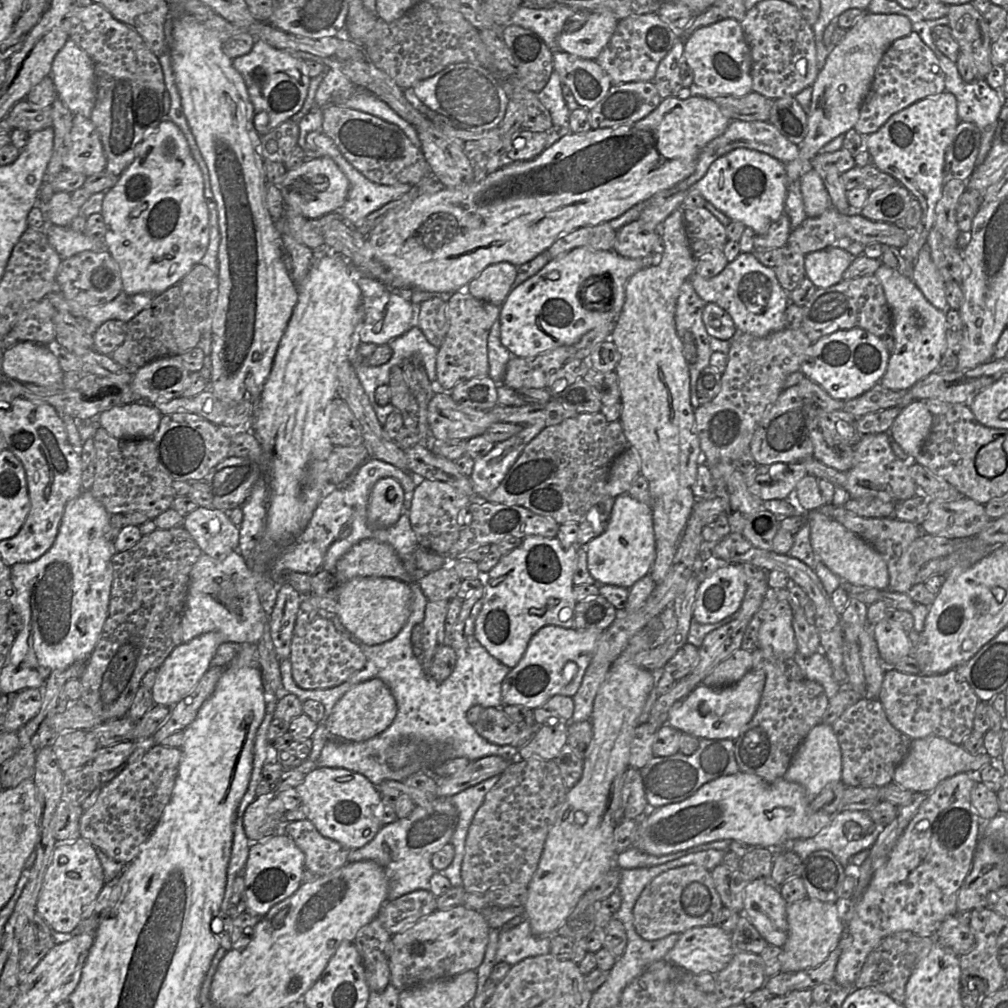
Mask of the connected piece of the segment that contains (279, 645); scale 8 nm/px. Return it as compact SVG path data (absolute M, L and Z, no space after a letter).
M291 585L280 586L276 603L269 616L270 635L279 660L290 657L290 646L296 616L303 595Z

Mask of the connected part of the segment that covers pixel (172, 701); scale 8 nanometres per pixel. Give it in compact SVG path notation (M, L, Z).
M208 632L176 646L159 668L151 689L155 704L173 707L186 697L210 668L217 648L224 642L219 632Z

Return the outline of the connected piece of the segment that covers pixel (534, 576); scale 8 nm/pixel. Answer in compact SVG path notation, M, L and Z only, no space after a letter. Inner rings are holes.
M527 536L522 544L506 556L488 573L485 597L478 614L474 637L496 659L514 668L524 656L532 636L546 625L574 628L575 607L573 577L577 564L577 549L564 547L557 537Z

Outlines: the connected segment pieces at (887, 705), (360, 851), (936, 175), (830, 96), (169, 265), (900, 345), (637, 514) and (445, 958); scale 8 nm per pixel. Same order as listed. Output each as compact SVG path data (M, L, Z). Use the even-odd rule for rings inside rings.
M889 667L878 699L894 728L911 740L937 736L961 745L972 733L979 699L966 683L957 679L955 669L935 675L905 674Z
M438 798L427 807L417 806L410 816L397 819L381 827L365 846L350 850L347 863L372 860L384 870L388 880L387 901L409 892L430 890L430 879L436 872L431 864L434 853L450 843L458 821L458 814L450 798Z
M944 91L895 113L878 131L865 136L865 148L873 157L873 165L894 177L920 203L920 221L915 228L907 229L909 240L904 247L899 248L901 256L913 264L927 241L929 231L934 227L935 206L944 185L945 154L959 122L956 97Z
M866 12L846 31L843 39L827 55L824 67L812 85L808 112L807 134L799 144L798 160L807 167L811 160L831 140L854 128L860 116L860 107L872 84L875 70L883 54L896 39L912 32L908 17L901 14L874 14Z
M171 120L162 121L150 132L136 146L134 155L134 160L121 173L116 184L105 192L100 212L106 226L103 241L118 266L124 292L159 295L179 284L207 251L210 233L204 180L184 134Z
M881 264L873 274L881 283L892 313L894 349L880 385L893 391L908 391L918 381L933 373L946 348L946 312L934 307L911 278Z
M627 493L617 496L606 529L585 547L588 570L598 585L610 584L630 589L650 573L656 558L652 509Z
M464 905L434 911L392 936L390 983L402 991L430 980L476 971L484 959L490 929L481 912Z

